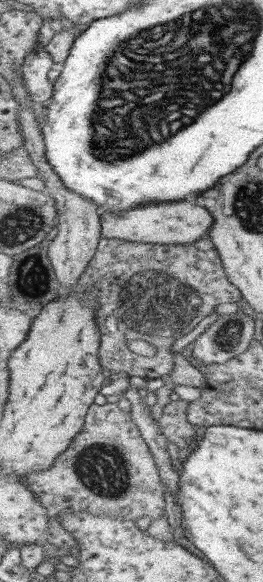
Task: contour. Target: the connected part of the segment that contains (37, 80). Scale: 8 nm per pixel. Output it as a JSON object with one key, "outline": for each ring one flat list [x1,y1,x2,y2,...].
{"outline":[[37,46,33,49,23,64,20,76,24,80,25,90,35,102,45,102,53,98,54,84,49,82,49,72,55,64,53,55,45,47]]}

